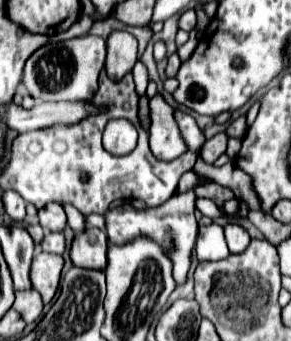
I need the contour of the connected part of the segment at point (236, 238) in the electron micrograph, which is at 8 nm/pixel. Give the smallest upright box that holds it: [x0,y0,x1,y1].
[225,223,251,255]

